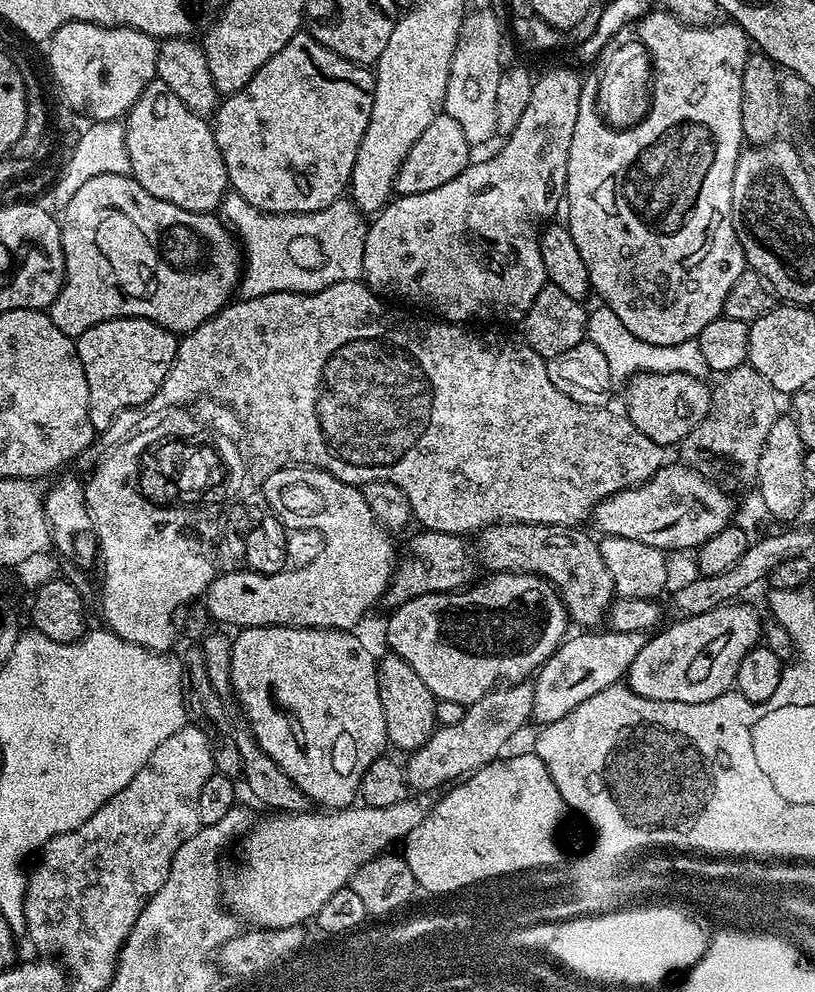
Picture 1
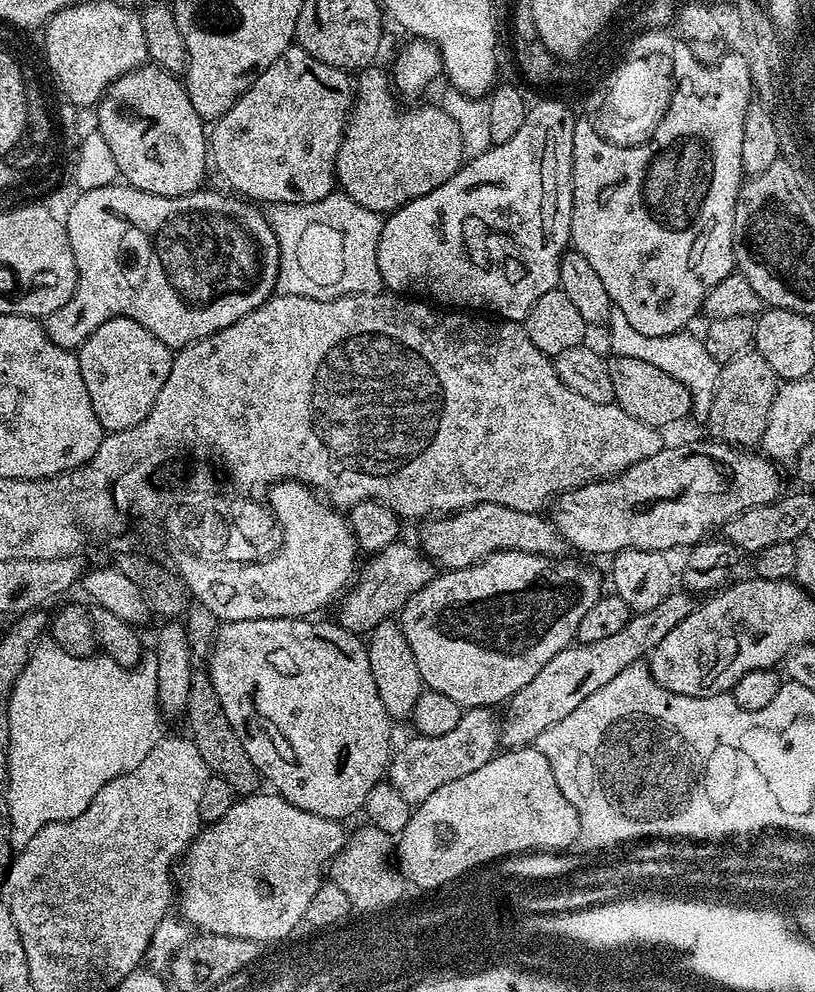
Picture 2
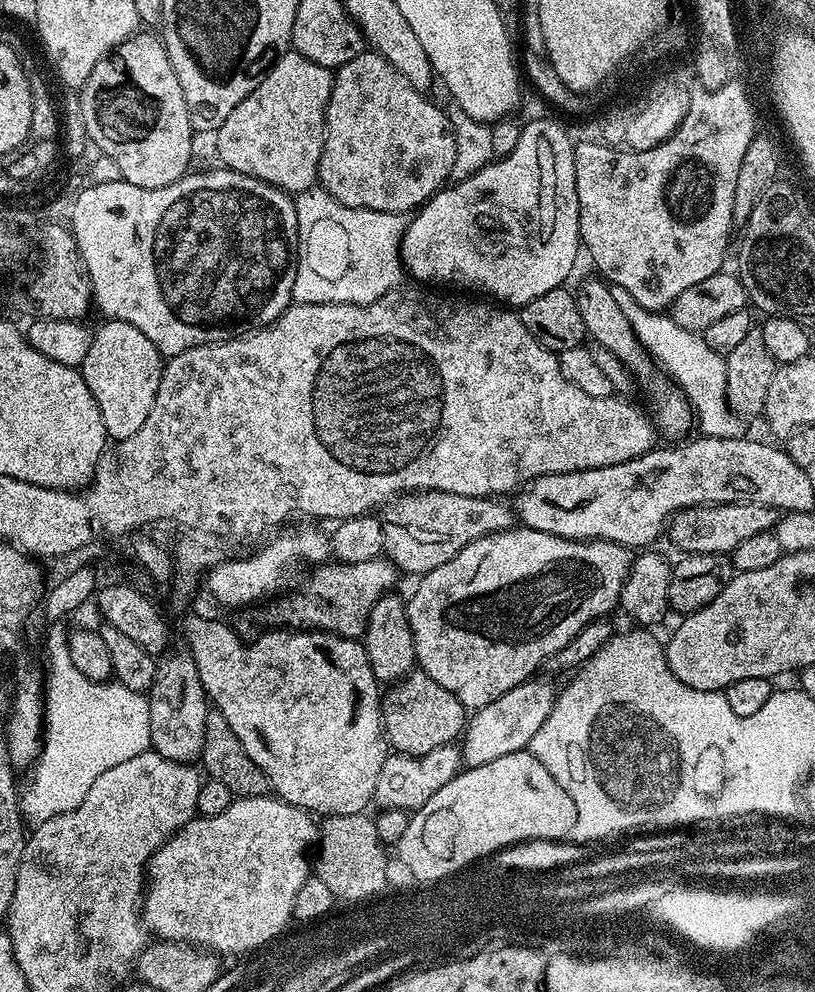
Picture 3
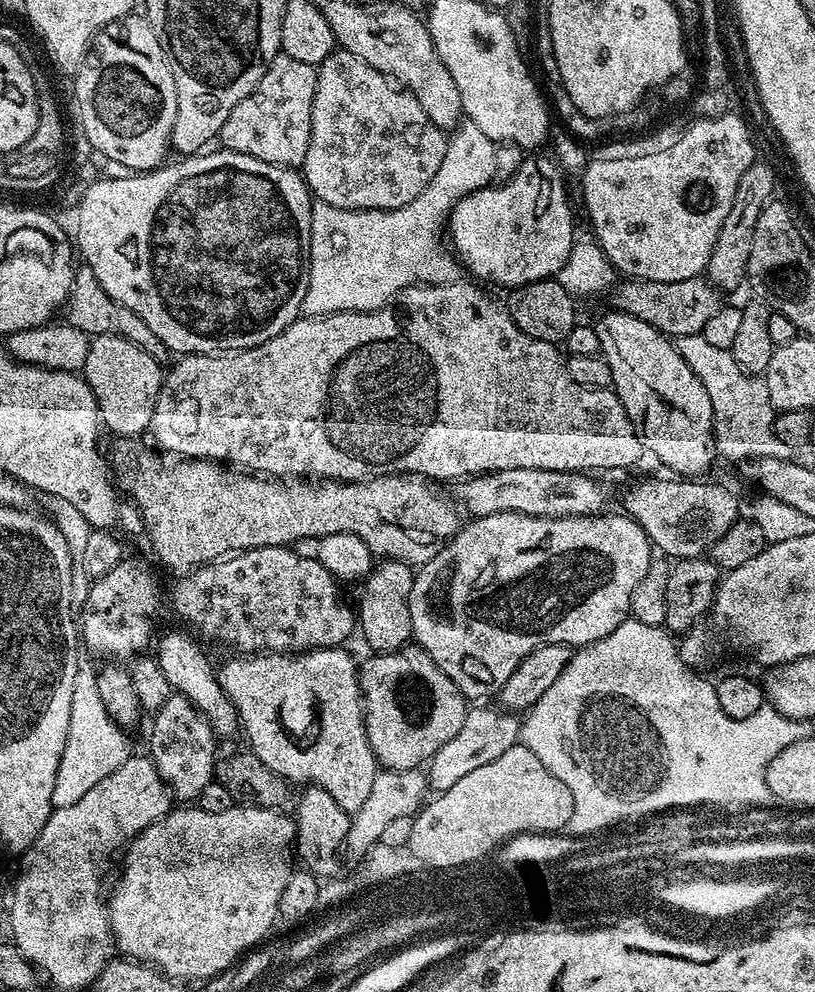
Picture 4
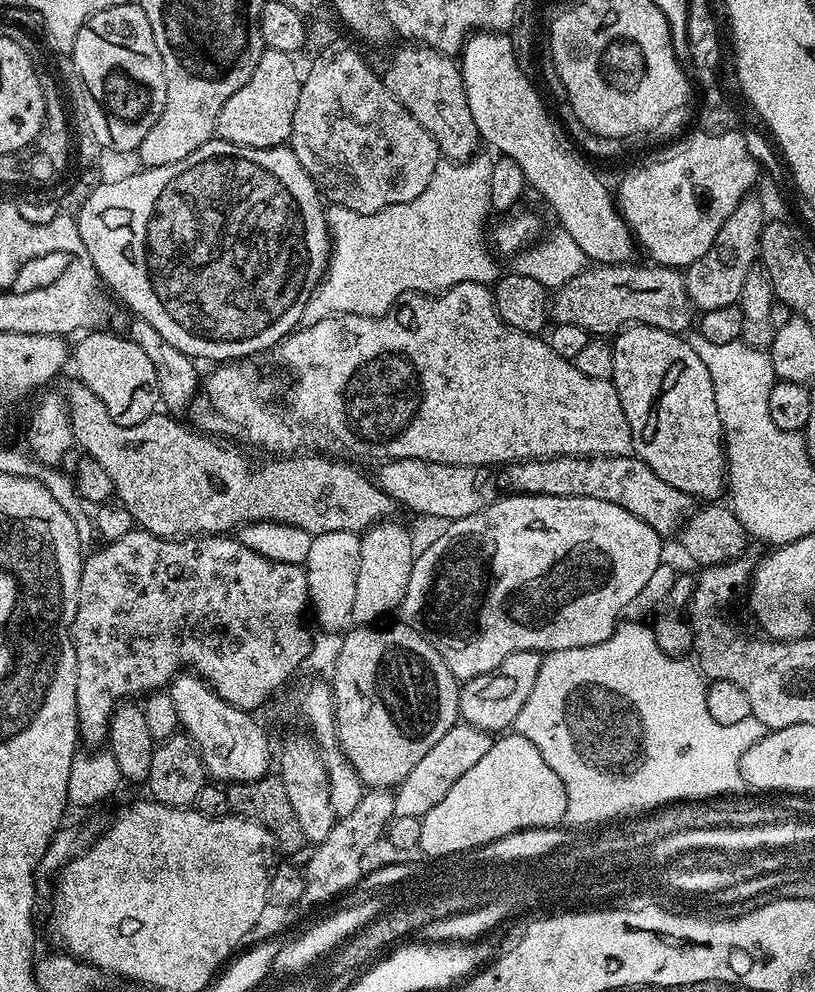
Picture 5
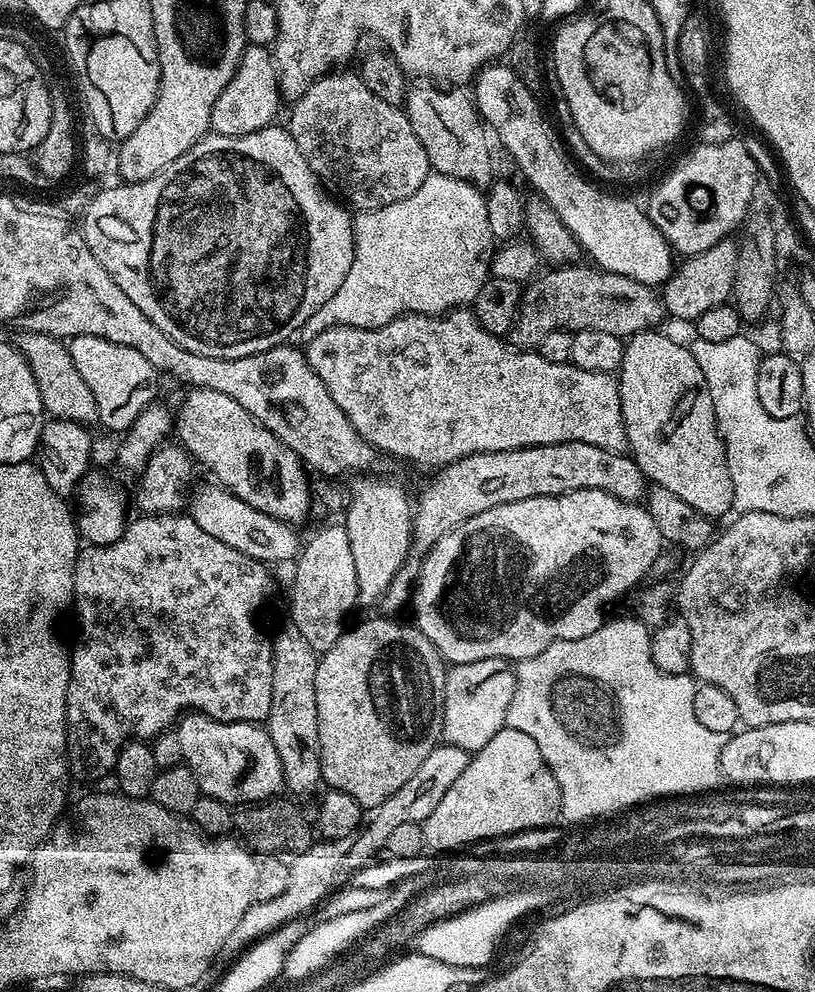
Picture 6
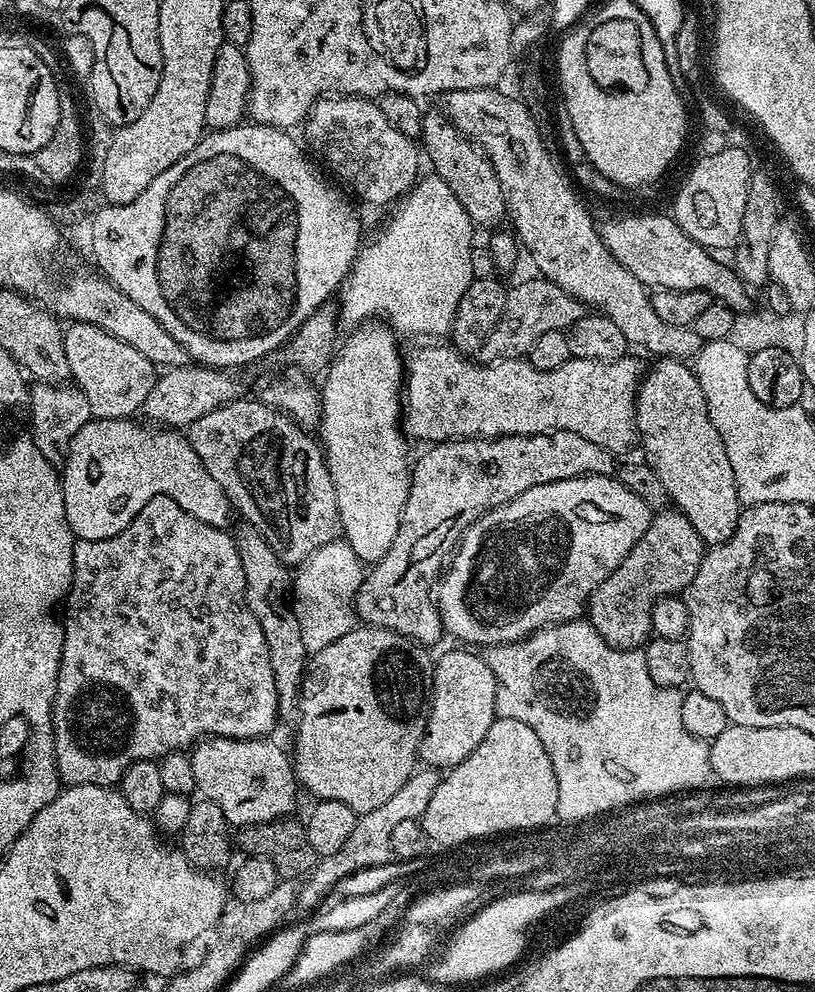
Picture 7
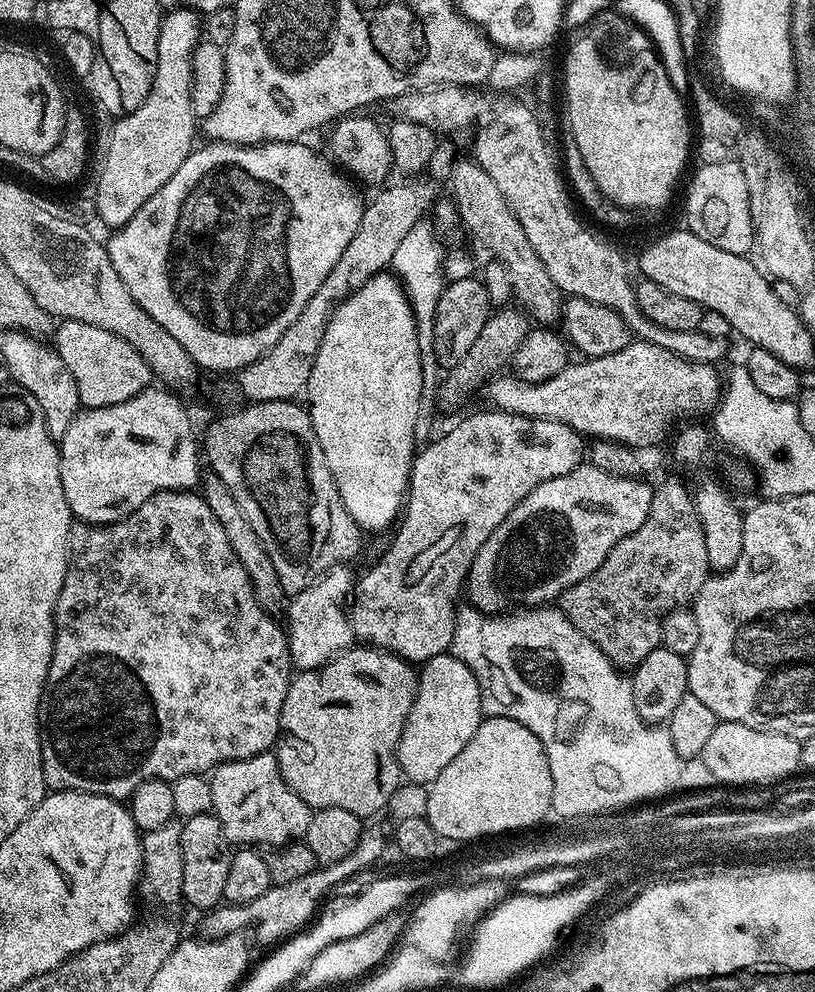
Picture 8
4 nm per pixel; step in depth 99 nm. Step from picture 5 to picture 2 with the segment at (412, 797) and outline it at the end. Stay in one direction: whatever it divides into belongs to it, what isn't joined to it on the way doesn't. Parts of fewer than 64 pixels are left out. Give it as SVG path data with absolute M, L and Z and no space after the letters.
M673 590L662 602L662 606L654 606L654 610L646 610L633 615L632 620L618 634L610 638L602 638L602 642L590 642L589 644L573 643L563 648L518 694L514 694L507 701L499 721L500 742L505 749L527 748L535 745L538 734L542 730L550 730L554 722L562 722L570 710L578 707L578 702L590 698L594 690L602 690L614 674L622 674L626 666L637 664L645 657L656 651L657 646L664 642L666 634L670 630L679 628L683 620L688 619L691 612L698 607L698 600L693 593L687 590Z

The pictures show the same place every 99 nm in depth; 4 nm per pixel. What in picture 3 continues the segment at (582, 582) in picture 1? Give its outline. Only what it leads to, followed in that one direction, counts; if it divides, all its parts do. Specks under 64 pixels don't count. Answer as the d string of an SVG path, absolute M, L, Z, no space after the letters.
M421 490L401 494L391 502L383 505L382 515L384 530L384 552L387 559L396 565L401 573L413 572L416 578L425 572L442 566L442 562L450 562L458 550L462 550L470 542L474 542L483 536L489 536L495 532L505 532L513 527L514 512L511 507L499 504L499 499L486 496L463 496L462 494L450 494L449 492L430 492Z

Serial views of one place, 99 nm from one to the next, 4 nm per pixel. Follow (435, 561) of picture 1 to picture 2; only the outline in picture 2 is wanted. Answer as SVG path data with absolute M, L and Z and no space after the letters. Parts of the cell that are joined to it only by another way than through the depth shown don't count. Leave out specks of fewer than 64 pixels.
M398 538L390 546L386 546L381 552L369 555L368 561L363 561L362 571L359 573L358 579L339 597L340 617L338 623L340 627L345 628L348 632L357 634L371 634L383 620L391 620L406 606L406 602L410 598L414 598L414 594L418 594L418 590L422 590L422 586L426 586L432 580L434 575L434 565L415 543L403 544L403 539Z

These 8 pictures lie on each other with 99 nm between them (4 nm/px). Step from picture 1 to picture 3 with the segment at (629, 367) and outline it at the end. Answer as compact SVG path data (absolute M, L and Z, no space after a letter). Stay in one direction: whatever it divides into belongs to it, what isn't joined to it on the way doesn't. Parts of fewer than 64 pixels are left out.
M623 294L617 295L616 301L618 310L626 314L634 334L640 339L641 346L651 354L653 361L671 377L676 387L688 399L699 431L703 435L718 438L740 436L741 417L728 407L725 357L710 350L701 333L682 330L682 326L678 326L678 322L674 322L671 315L639 308L629 296Z

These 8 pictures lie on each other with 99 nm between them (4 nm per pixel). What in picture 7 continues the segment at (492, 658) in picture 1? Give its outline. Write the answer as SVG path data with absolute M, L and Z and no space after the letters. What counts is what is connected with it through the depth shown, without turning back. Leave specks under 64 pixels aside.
M610 475L579 476L578 478L566 478L562 482L546 482L542 486L534 486L530 490L526 490L526 494L518 494L518 498L514 498L504 507L495 508L492 512L479 516L460 537L460 543L457 544L450 563L443 569L434 588L434 599L436 607L440 610L440 621L444 624L445 633L449 637L452 635L457 636L460 640L465 640L465 642L460 642L468 646L476 646L472 644L499 646L525 640L532 633L548 628L552 624L565 624L571 620L581 619L585 615L588 599L594 594L594 590L598 590L598 586L602 586L602 582L606 582L606 578L610 578L610 574L614 574L614 570L618 570L618 566L622 566L626 554L630 554L630 550L638 542L638 538L642 538L642 534L646 534L653 515L653 509L648 508L646 502L642 502L642 498L638 498L638 494L634 494L634 490L626 490L626 486L620 479L615 475Z

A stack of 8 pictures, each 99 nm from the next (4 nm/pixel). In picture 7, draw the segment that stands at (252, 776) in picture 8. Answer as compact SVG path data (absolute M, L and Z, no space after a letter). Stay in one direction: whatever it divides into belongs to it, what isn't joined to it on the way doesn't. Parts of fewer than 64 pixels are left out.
M214 736L205 738L191 749L196 792L203 799L218 802L229 825L237 829L251 824L265 824L293 815L298 781L289 753L283 752L272 738L231 740Z

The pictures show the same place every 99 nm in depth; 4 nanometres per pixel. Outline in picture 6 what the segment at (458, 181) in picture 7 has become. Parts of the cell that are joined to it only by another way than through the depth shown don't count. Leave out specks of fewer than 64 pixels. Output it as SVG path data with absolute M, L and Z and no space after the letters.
M436 86L428 87L432 88L409 87L402 107L408 115L410 126L414 126L414 134L418 134L418 142L422 142L422 150L426 150L429 169L446 174L450 178L462 178L477 186L491 184L494 173L492 148L488 145L490 132L476 111L473 97L469 93L467 96L464 93L465 89L460 86L451 90L441 90Z

